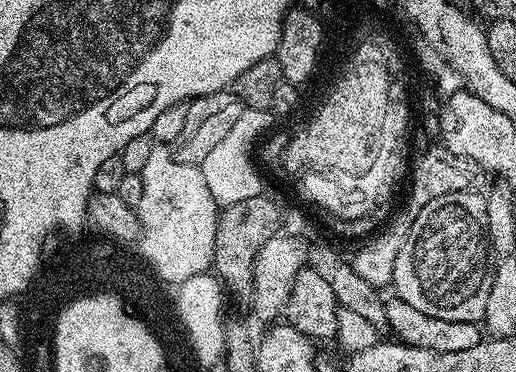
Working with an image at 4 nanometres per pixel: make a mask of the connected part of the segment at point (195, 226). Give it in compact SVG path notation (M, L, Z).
M155 144L147 164L138 174L143 182L143 196L136 209L142 229L138 246L153 274L159 280L179 285L198 273L207 272L214 260L220 208L209 192L201 166L180 162L165 144Z

